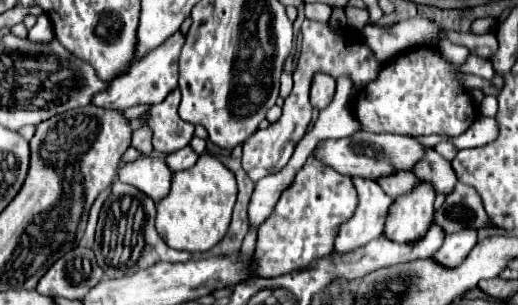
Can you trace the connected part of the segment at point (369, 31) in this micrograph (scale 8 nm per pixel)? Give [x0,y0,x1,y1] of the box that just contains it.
[362,17,438,61]

